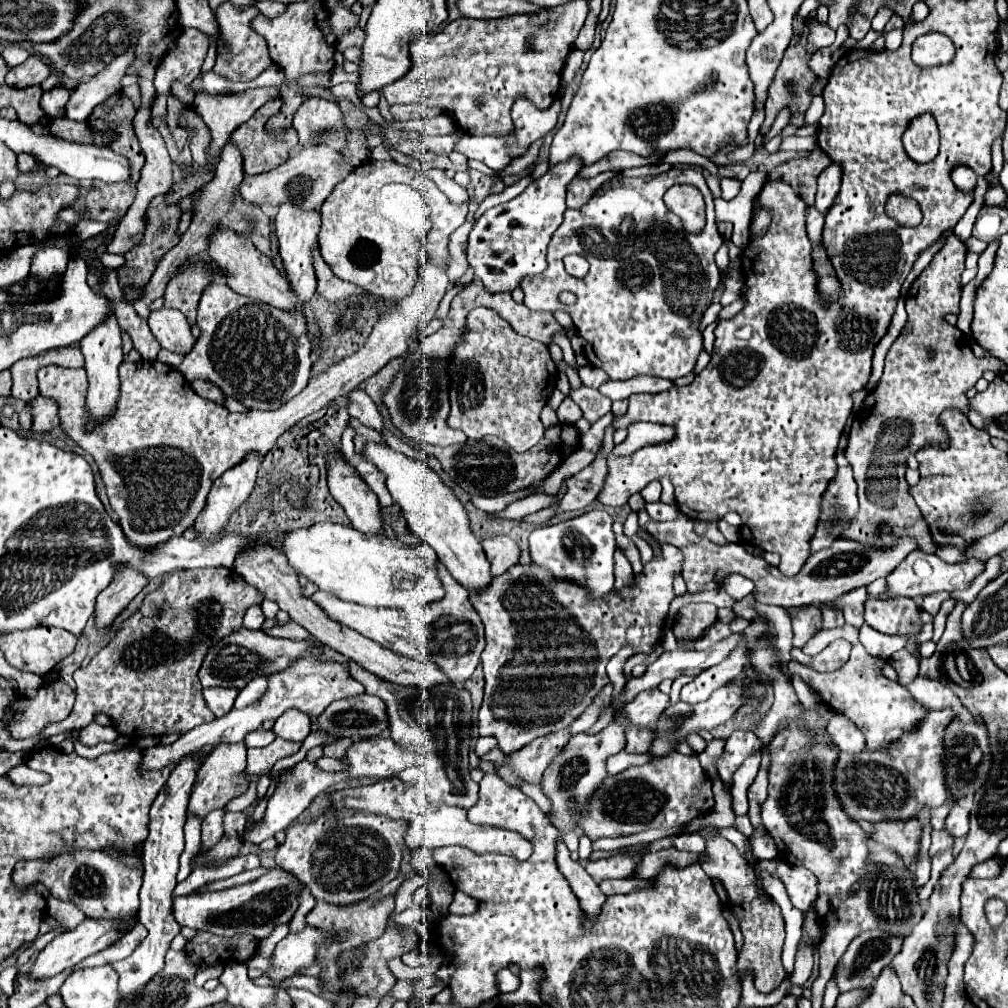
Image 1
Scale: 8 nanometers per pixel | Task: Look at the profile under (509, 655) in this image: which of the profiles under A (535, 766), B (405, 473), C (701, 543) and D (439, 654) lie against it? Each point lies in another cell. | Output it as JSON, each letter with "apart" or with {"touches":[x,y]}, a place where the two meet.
{"A":{"touches":[536,738]},"B":{"touches":[483,590]},"C":{"touches":[677,547]},"D":{"touches":[475,610]}}

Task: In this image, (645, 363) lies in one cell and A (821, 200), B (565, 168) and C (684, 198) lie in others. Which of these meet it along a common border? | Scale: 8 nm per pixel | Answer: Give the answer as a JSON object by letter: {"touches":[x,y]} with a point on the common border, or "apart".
{"A":"apart","B":{"touches":[546,251]},"C":{"touches":[678,215]}}

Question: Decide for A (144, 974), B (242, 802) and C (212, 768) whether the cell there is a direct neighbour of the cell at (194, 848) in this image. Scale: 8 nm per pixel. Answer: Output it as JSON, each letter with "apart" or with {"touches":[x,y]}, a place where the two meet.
{"A":{"touches":[183,849]},"B":"apart","C":{"touches":[196,815]}}

